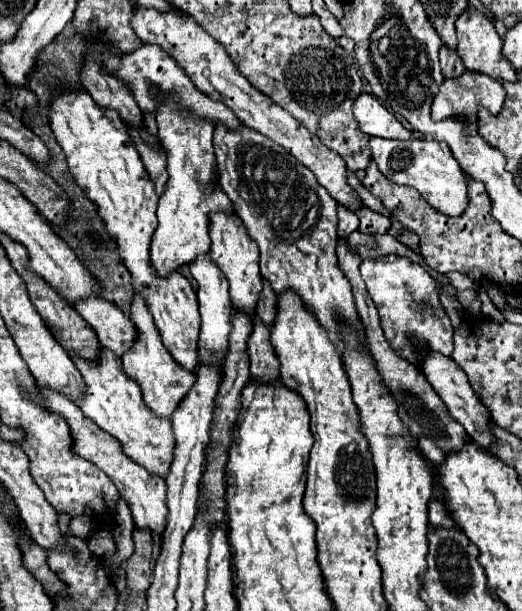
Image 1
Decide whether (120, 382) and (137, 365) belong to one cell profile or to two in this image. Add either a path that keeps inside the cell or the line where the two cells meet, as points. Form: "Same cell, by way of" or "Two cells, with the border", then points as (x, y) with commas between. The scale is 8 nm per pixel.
Two cells, with the border (121, 357), (125, 374), (130, 376), (141, 387), (143, 400), (151, 409), (151, 412), (159, 418), (168, 418), (171, 421)

